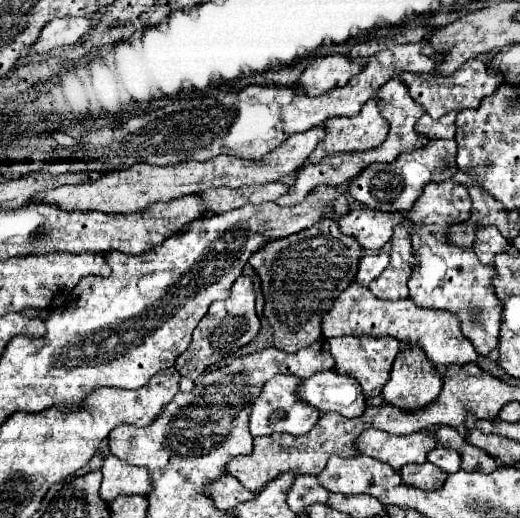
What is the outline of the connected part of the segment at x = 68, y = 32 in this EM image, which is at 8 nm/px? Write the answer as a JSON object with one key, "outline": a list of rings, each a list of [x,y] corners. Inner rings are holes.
{"outline":[[[63,17],[49,21],[33,45],[33,53],[47,55],[51,49],[77,43],[91,27],[89,17]]]}

